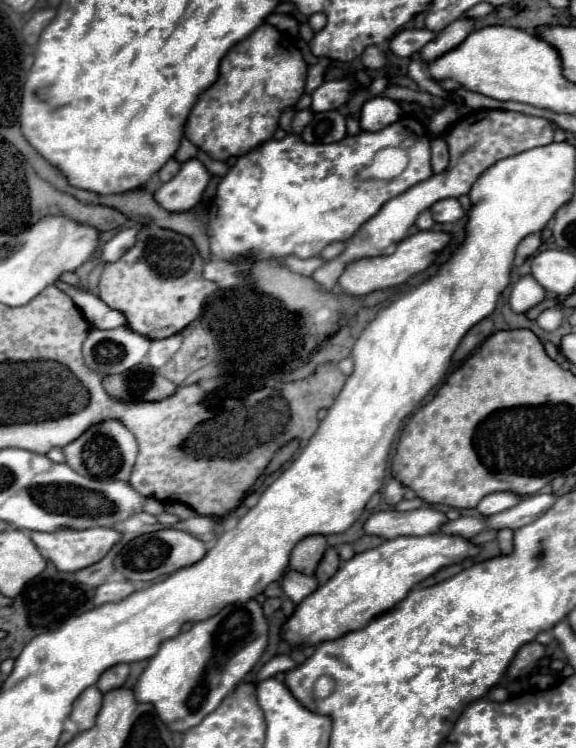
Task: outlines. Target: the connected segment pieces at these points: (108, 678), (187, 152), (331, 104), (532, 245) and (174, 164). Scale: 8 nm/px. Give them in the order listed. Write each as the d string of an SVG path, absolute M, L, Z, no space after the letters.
M128 665L110 667L108 671L104 671L104 675L100 675L100 679L98 679L96 685L100 687L102 693L106 693L106 691L110 691L110 689L116 689L116 687L122 687L124 681L126 681L126 677L128 677L128 673L130 673Z
M182 137L180 147L178 147L178 151L176 151L176 155L174 155L174 157L176 157L180 163L184 163L184 161L188 161L188 159L196 157L196 153L198 153L198 147L196 147L194 143L188 143L188 139L186 139L186 137Z
M342 79L342 81L326 81L322 83L314 93L312 93L312 103L310 103L310 111L312 113L322 113L322 111L332 111L342 107L348 97L350 97L350 89L354 87L354 81Z
M536 233L536 235L528 235L526 239L522 239L522 241L520 241L520 245L518 245L518 249L516 249L516 259L514 259L514 265L516 265L516 267L520 267L526 259L530 259L530 257L538 251L540 243L542 243L540 233Z
M172 157L172 159L170 159L170 161L160 169L160 181L166 183L168 179L172 179L172 177L178 173L178 169L180 169L180 163Z

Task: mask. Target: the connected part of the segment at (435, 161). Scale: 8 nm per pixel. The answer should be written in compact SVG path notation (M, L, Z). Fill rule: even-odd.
M432 139L432 171L442 173L448 167L448 145L444 139Z

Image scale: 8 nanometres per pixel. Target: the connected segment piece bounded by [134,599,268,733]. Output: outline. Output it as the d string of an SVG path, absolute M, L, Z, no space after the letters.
M256 599L224 607L218 615L194 623L188 631L164 641L134 685L142 703L152 703L170 731L188 731L212 713L220 701L256 665L268 643L268 623Z

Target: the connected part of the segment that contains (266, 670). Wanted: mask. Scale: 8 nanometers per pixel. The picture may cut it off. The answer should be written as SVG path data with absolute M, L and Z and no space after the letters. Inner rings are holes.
M276 655L276 657L272 657L272 659L258 671L258 675L256 675L256 679L254 679L254 685L258 685L258 683L264 681L264 679L274 677L274 675L280 673L280 671L292 671L292 667L296 667L296 663L294 663L288 655Z

